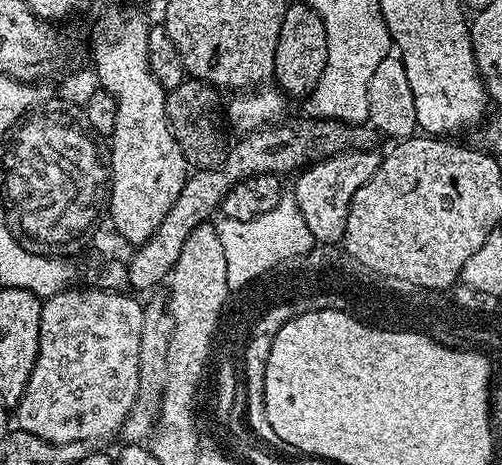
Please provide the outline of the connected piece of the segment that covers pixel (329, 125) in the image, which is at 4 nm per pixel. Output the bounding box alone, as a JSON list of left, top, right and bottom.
[127,117,370,292]

